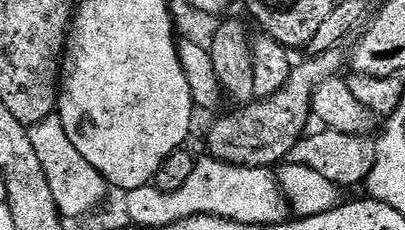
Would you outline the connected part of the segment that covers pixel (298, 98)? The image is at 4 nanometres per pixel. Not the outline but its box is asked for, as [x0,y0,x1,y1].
[206,49,349,168]

